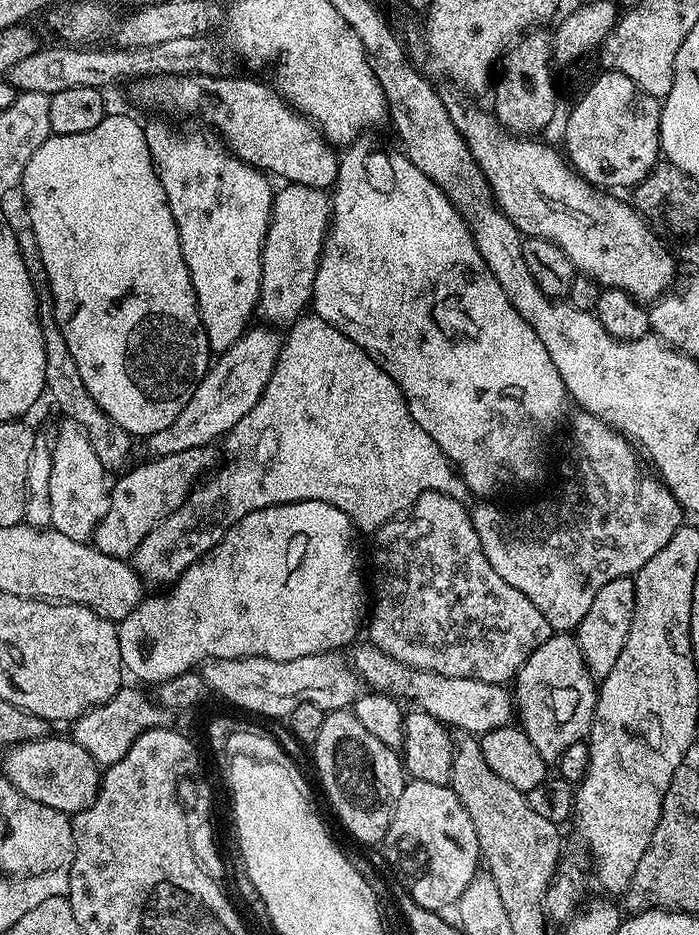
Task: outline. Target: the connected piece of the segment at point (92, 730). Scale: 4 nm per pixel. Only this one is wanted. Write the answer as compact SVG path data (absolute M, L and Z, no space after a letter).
M122 687L105 704L98 705L77 717L70 728L71 739L76 740L78 746L82 746L82 750L86 750L101 766L118 762L118 758L122 758L122 754L130 750L130 746L143 732L159 728L165 723L165 709L161 708L149 693L148 696L136 688Z

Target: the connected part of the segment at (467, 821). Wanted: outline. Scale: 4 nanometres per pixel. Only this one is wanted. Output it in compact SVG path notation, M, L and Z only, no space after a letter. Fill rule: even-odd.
M409 779L402 790L402 798L398 798L396 803L394 818L382 841L382 848L388 851L392 868L404 883L403 891L412 895L418 905L437 913L451 904L453 907L459 901L462 890L466 890L466 886L470 886L470 882L477 876L479 868L476 867L481 867L482 864L478 830L474 830L474 822L466 812L466 806L448 784Z

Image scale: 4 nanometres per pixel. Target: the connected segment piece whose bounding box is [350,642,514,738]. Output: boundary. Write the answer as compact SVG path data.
M371 642L363 643L357 643L351 649L353 652L352 656L350 655L350 663L356 675L369 689L386 692L404 702L413 700L416 703L413 705L419 711L430 714L453 729L460 728L456 730L461 733L477 738L486 735L490 730L507 728L513 723L514 696L505 685L478 682L474 678L450 678L442 674L423 672L390 658L390 654L376 648Z

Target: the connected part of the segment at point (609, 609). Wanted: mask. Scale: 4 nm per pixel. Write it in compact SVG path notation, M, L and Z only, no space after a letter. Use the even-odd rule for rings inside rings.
M623 576L614 582L606 582L606 586L602 586L602 590L598 590L594 597L586 618L582 618L582 622L574 630L576 641L582 650L582 658L593 680L605 680L610 670L614 670L614 662L618 662L618 654L622 654L622 646L626 646L630 622L634 622L635 605L636 582L633 577Z

